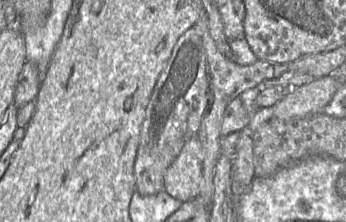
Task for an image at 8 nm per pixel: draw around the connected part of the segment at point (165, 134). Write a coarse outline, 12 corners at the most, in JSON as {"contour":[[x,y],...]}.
{"contour":[[193,26],[177,40],[146,107],[136,190],[198,135],[208,63]]}

